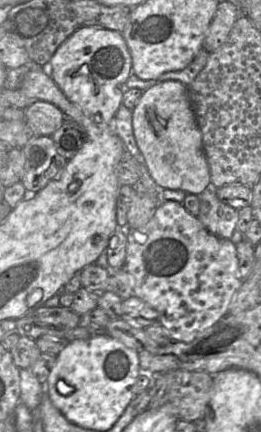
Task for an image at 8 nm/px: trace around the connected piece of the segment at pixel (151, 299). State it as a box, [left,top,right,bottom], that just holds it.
[124,202,243,343]

